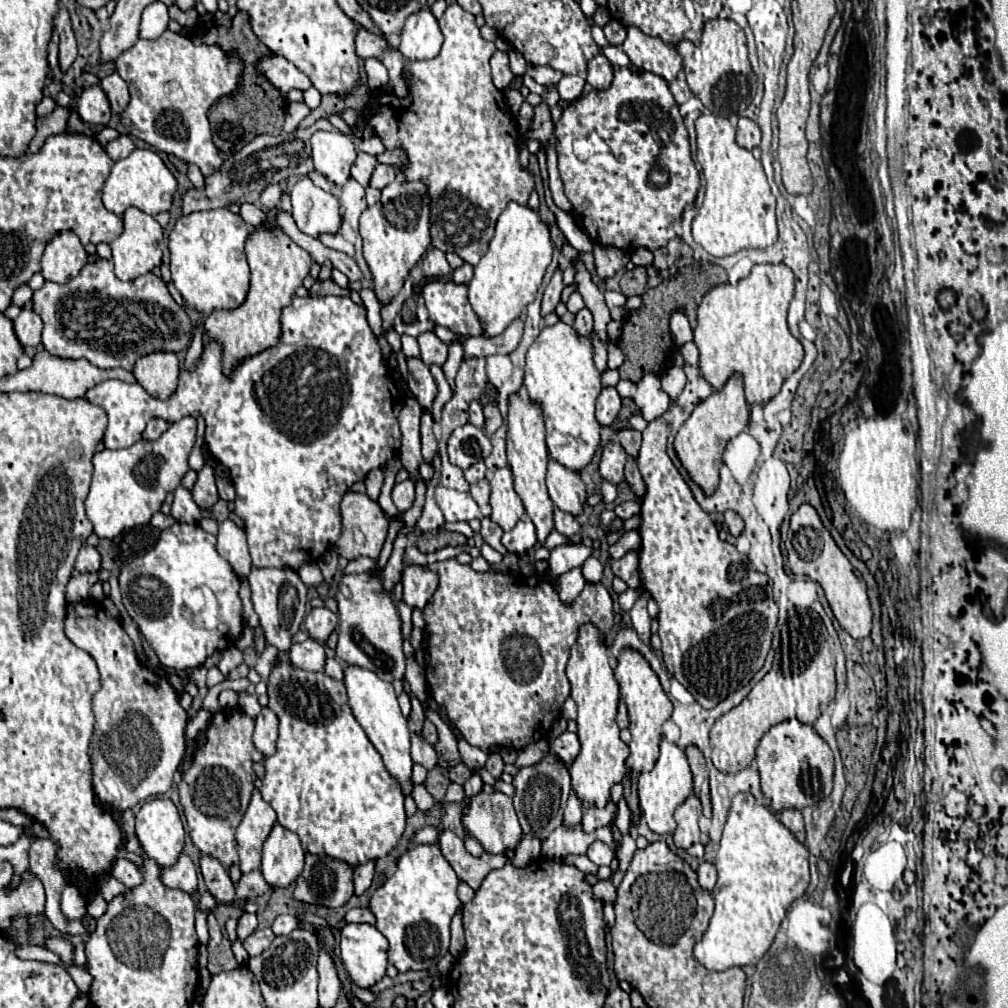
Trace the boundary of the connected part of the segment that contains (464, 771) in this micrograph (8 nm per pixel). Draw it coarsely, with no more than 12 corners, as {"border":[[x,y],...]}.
{"border":[[464,763],[449,769],[450,780],[463,785],[472,771]]}

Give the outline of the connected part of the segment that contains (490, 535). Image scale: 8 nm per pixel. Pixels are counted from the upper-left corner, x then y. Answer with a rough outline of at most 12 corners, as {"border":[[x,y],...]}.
{"border":[[488,517],[482,519],[480,537],[492,549],[506,553],[502,531]]}

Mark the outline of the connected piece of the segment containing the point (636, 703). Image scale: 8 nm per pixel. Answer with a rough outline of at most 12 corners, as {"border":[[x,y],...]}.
{"border":[[624,647],[616,681],[630,717],[628,769],[650,771],[672,701],[644,655]]}

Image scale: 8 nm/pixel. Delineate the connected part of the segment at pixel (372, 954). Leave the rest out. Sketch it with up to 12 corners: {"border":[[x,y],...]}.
{"border":[[368,923],[340,929],[340,957],[358,987],[386,975],[388,941]]}

